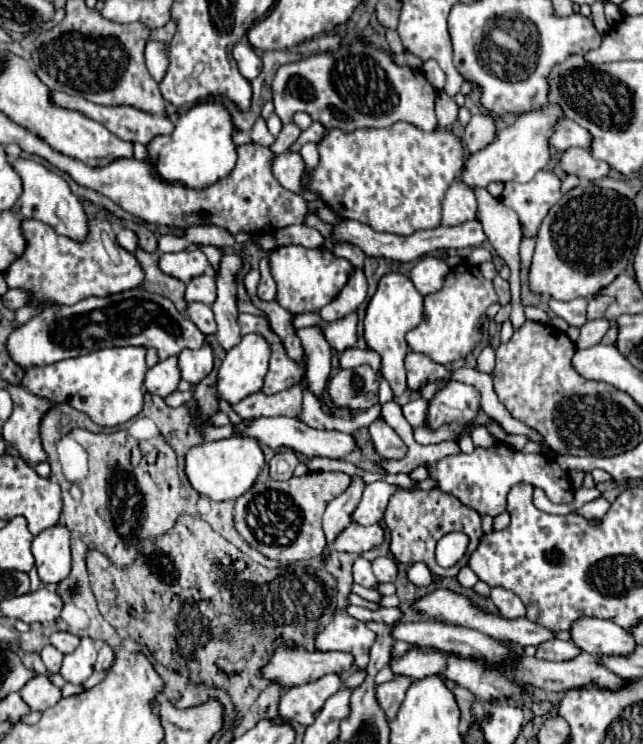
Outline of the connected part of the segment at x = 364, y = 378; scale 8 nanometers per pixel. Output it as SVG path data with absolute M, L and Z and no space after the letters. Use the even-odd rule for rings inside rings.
M370 365L340 369L328 381L328 395L338 409L364 411L378 401L378 375Z

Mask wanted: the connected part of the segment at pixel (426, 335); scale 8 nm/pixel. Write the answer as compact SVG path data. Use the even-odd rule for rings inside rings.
M460 263L450 271L440 291L424 297L424 319L406 335L406 341L412 351L424 353L436 363L448 365L472 353L472 349L480 343L482 333L478 331L478 319L496 301L498 297L494 293L492 281L484 279L476 265Z

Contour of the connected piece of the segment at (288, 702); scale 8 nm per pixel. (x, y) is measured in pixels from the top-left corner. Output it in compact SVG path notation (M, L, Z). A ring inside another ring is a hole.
M336 673L324 675L308 685L290 687L288 691L282 693L280 717L284 721L298 721L302 725L312 725L312 721L324 707L326 699L338 693L340 687L342 687L342 679Z

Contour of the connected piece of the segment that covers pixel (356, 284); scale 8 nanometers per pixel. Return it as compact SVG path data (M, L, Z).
M356 269L350 275L346 287L338 293L338 297L320 309L320 317L326 323L344 319L350 313L354 313L364 303L364 299L366 299L366 277L362 269Z

